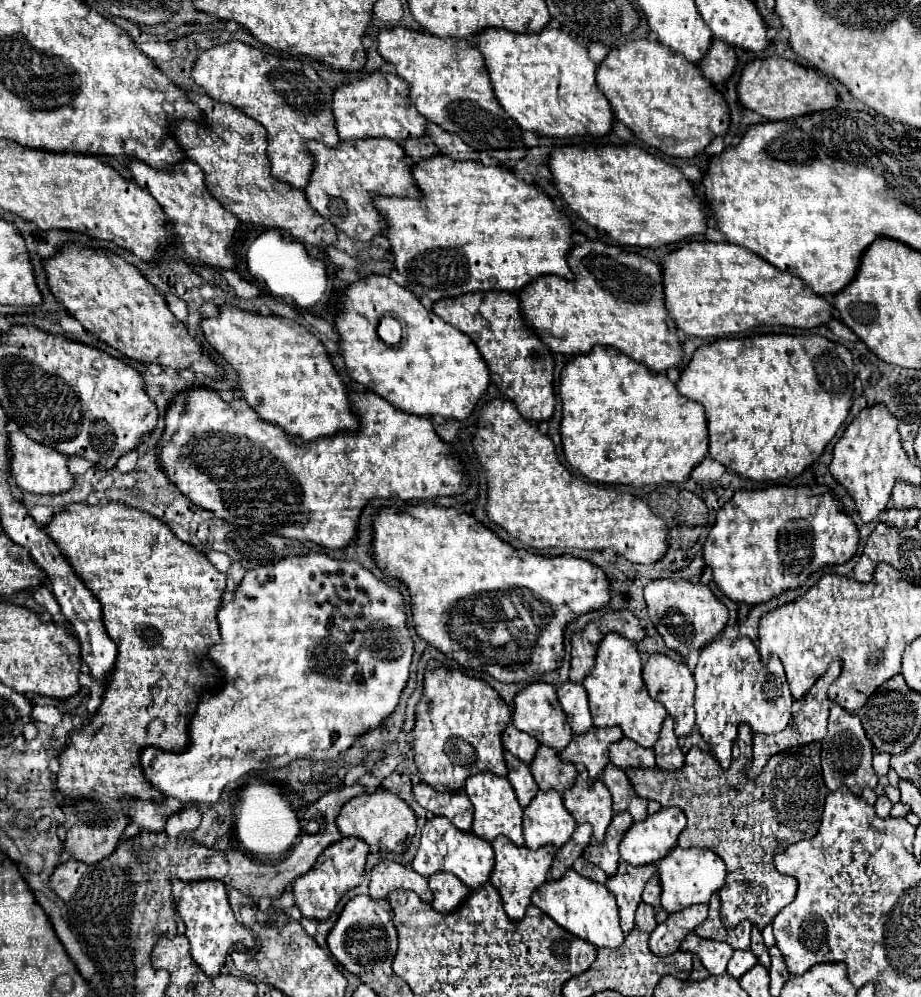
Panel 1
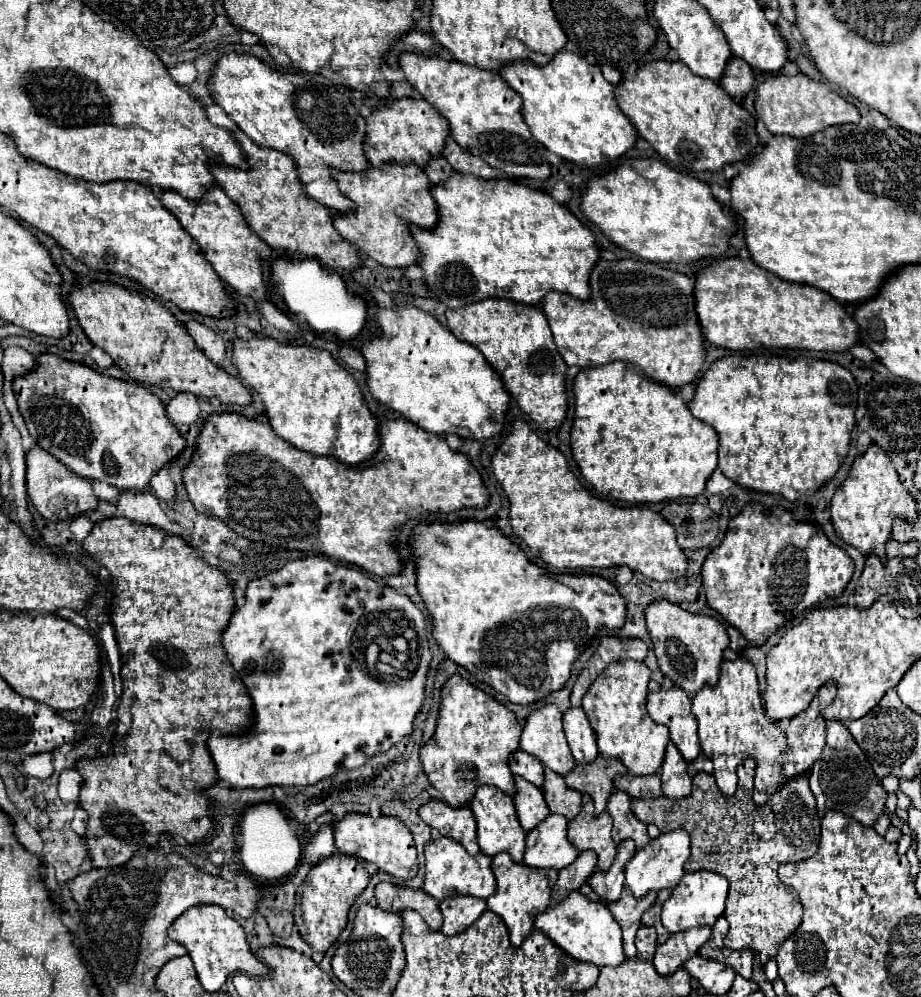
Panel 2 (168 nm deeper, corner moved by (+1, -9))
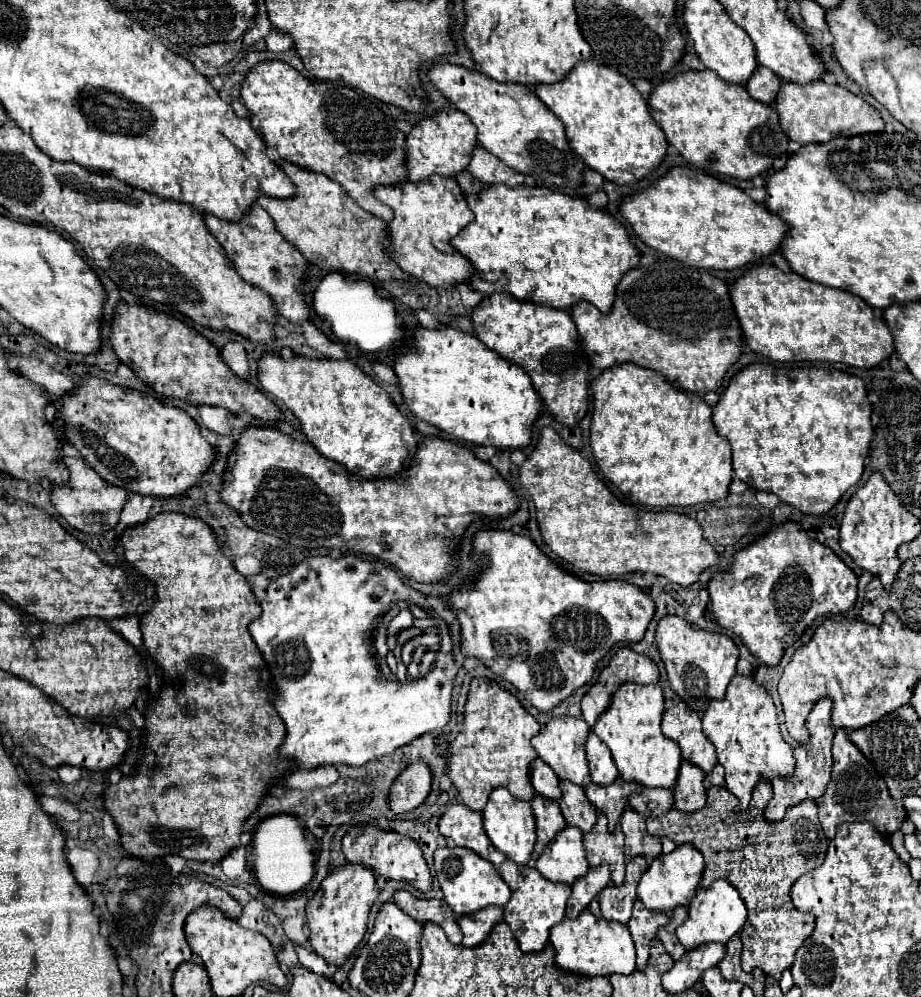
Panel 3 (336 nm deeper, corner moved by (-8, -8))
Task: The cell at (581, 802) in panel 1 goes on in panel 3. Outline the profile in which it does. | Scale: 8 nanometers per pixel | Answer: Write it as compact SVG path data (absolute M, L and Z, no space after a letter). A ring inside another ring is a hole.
M617 826L613 832L589 832L583 836L589 866L607 864L615 886L623 884L625 878L625 854L623 854L623 834Z

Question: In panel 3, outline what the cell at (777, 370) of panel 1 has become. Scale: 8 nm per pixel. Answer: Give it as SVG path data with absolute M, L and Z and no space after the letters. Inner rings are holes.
M751 364L751 366L743 368L721 394L719 404L713 408L713 424L715 424L717 432L725 440L729 440L729 444L733 448L733 470L739 480L747 482L755 490L777 494L781 502L797 508L803 514L819 514L819 516L827 514L839 502L839 498L861 480L861 474L865 468L865 458L869 456L871 436L873 436L871 402L867 400L867 390L865 390L863 380L859 376L851 376L841 370L833 370L833 368L777 368L773 364Z

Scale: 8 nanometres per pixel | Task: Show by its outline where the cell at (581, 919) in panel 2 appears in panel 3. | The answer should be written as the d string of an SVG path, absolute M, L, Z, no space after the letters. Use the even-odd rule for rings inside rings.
M589 910L575 920L563 920L551 930L551 946L555 948L555 966L577 976L611 976L635 972L635 946L627 926L597 920Z

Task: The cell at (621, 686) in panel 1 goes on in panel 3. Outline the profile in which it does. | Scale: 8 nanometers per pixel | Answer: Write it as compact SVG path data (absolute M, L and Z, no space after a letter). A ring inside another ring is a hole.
M627 682L619 686L613 694L611 706L597 724L593 732L607 744L611 756L621 772L621 778L627 782L637 782L649 788L673 788L681 768L681 750L677 742L667 740L661 732L661 716L665 712L665 698L659 684L633 684Z

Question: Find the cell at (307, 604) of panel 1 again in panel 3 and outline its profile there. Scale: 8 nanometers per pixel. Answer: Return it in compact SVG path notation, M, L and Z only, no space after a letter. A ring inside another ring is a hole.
M343 554L339 558L333 556L315 556L315 558L307 558L303 560L295 570L291 570L285 576L275 578L269 588L267 588L267 600L261 602L263 614L261 618L253 620L249 626L249 632L257 644L257 648L261 650L267 666L271 668L271 674L275 676L275 696L273 696L273 704L277 706L279 716L285 722L287 728L287 736L285 742L281 746L281 754L291 758L295 762L297 768L317 768L317 766L327 766L327 764L349 764L349 766L363 766L369 760L377 760L383 754L391 754L397 748L413 742L415 738L433 732L433 730L441 730L449 720L451 720L451 694L453 694L453 684L455 684L455 676L457 676L457 666L453 660L453 642L449 636L449 628L447 624L425 624L419 620L413 620L411 628L401 630L397 634L393 634L393 618L403 610L403 604L407 606L407 602L411 602L415 598L417 592L413 592L411 588L407 588L401 580L401 576L395 572L395 568L391 568L389 564L381 562L381 560L367 560L367 558L359 558L355 554ZM387 626L387 658L379 656L375 642L379 638L379 632L383 632ZM419 648L419 676L417 676L417 662L415 662L415 650Z

